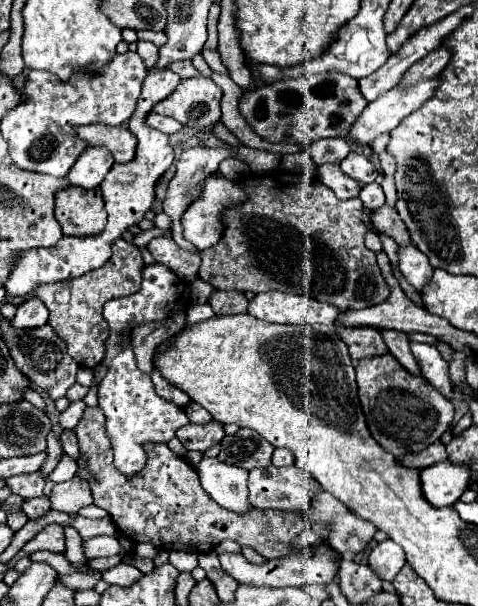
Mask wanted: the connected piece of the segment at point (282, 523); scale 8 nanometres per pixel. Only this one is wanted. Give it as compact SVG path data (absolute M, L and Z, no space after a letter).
M86 407L80 423L74 427L74 433L78 437L80 453L88 457L88 467L96 477L96 483L90 483L90 489L94 495L94 505L108 511L108 515L114 519L114 523L118 525L120 533L124 537L132 537L136 543L138 541L152 543L154 547L160 547L160 549L166 547L166 551L180 551L182 549L182 551L190 551L190 553L206 553L206 551L212 551L220 541L230 539L230 541L240 543L242 547L256 549L266 559L278 559L278 557L286 557L286 555L294 553L290 549L290 541L302 529L306 529L306 523L298 513L286 513L286 511L274 511L274 509L264 509L264 511L252 509L244 515L238 515L238 513L222 509L202 489L196 469L192 465L188 465L184 457L178 457L176 453L172 453L166 443L146 443L148 463L144 467L144 473L140 477L126 477L112 463L112 445L110 445L110 439L106 437L104 423L106 423L106 419L104 419L102 409Z

